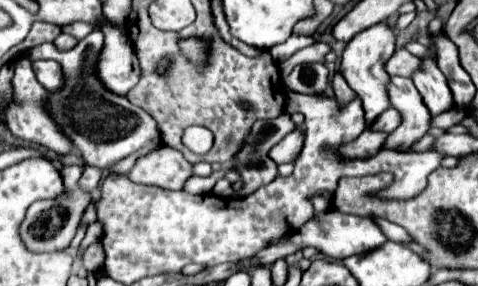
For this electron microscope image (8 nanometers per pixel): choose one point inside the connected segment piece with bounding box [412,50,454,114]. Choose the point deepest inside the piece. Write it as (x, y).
(435, 92)

